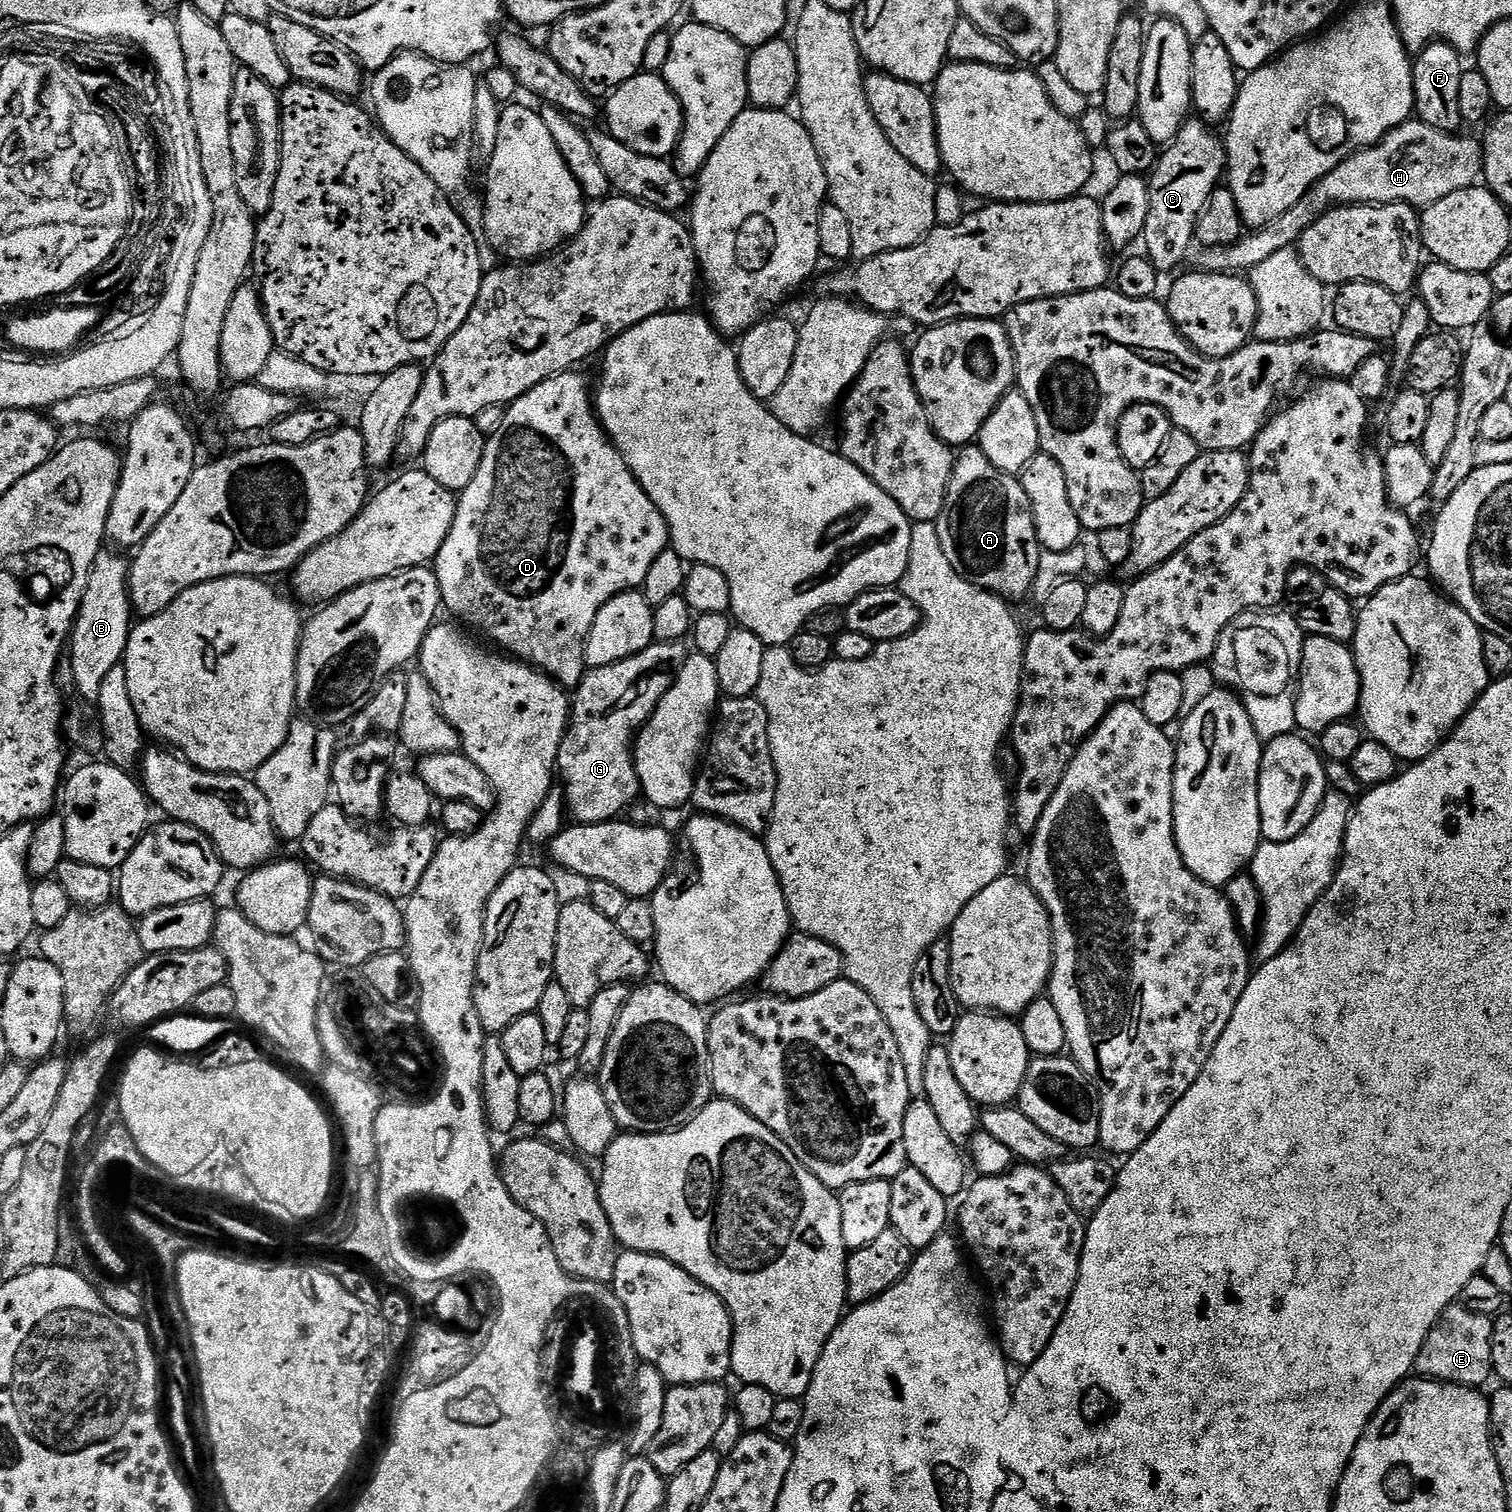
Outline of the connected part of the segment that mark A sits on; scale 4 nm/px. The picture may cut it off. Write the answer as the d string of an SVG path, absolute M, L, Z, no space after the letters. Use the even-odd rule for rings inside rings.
M978 446L959 449L944 509L934 523L942 550L946 550L946 558L950 558L950 566L954 566L954 570L958 570L958 574L962 574L962 578L974 586L1009 602L1017 602L1035 589L1042 549L1034 526L1030 498L1026 498L1026 490L1020 485L1019 479L1013 473L998 470L998 466L994 466Z

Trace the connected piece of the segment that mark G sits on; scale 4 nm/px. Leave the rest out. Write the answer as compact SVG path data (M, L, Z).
M654 642L638 655L614 666L585 671L570 704L568 728L556 759L559 779L561 776L565 784L562 795L575 823L615 820L623 808L631 809L637 803L641 791L634 741L687 662L690 652L684 647L683 643Z

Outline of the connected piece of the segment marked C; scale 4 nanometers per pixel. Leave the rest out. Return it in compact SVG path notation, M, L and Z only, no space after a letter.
M1189 118L1184 121L1184 124L1178 130L1176 137L1172 139L1172 143L1167 145L1159 153L1158 159L1156 161L1155 168L1152 169L1150 173L1150 179L1148 180L1148 189L1150 190L1150 214L1146 214L1146 226L1144 227L1144 234L1142 237L1142 245L1144 244L1143 251L1146 253L1149 260L1152 261L1152 264L1155 266L1157 272L1161 274L1167 274L1167 272L1175 273L1180 263L1188 256L1188 251L1191 250L1192 244L1194 248L1194 241L1196 240L1196 223L1198 218L1202 214L1202 210L1206 206L1206 202L1210 198L1210 194L1218 185L1221 183L1222 177L1225 175L1227 166L1228 166L1228 149L1226 147L1225 141L1222 139L1221 133L1220 136L1213 125L1199 119L1199 118Z

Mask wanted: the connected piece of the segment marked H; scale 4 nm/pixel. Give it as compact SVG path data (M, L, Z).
M1418 118L1407 120L1402 126L1398 126L1393 132L1387 132L1383 138L1379 140L1374 146L1364 148L1361 152L1355 152L1350 158L1346 158L1338 166L1334 166L1334 170L1330 170L1330 174L1326 174L1314 185L1306 195L1303 196L1297 204L1290 210L1286 210L1286 214L1282 214L1278 218L1274 218L1274 222L1270 222L1265 228L1257 228L1249 231L1247 234L1240 237L1238 242L1234 242L1228 248L1206 248L1203 249L1197 258L1195 267L1201 272L1223 272L1225 274L1248 274L1251 273L1254 266L1258 266L1258 262L1266 262L1266 258L1271 258L1273 254L1278 254L1278 250L1286 250L1287 248L1299 245L1300 235L1312 225L1317 218L1322 214L1326 214L1328 209L1345 204L1410 204L1417 210L1423 210L1428 205L1438 202L1438 198L1446 198L1446 194L1454 194L1454 190L1466 190L1473 187L1481 179L1484 171L1484 149L1479 139L1471 140L1470 137L1464 136L1465 134L1453 134L1451 132L1443 132L1442 130L1434 130L1434 126L1424 124Z

